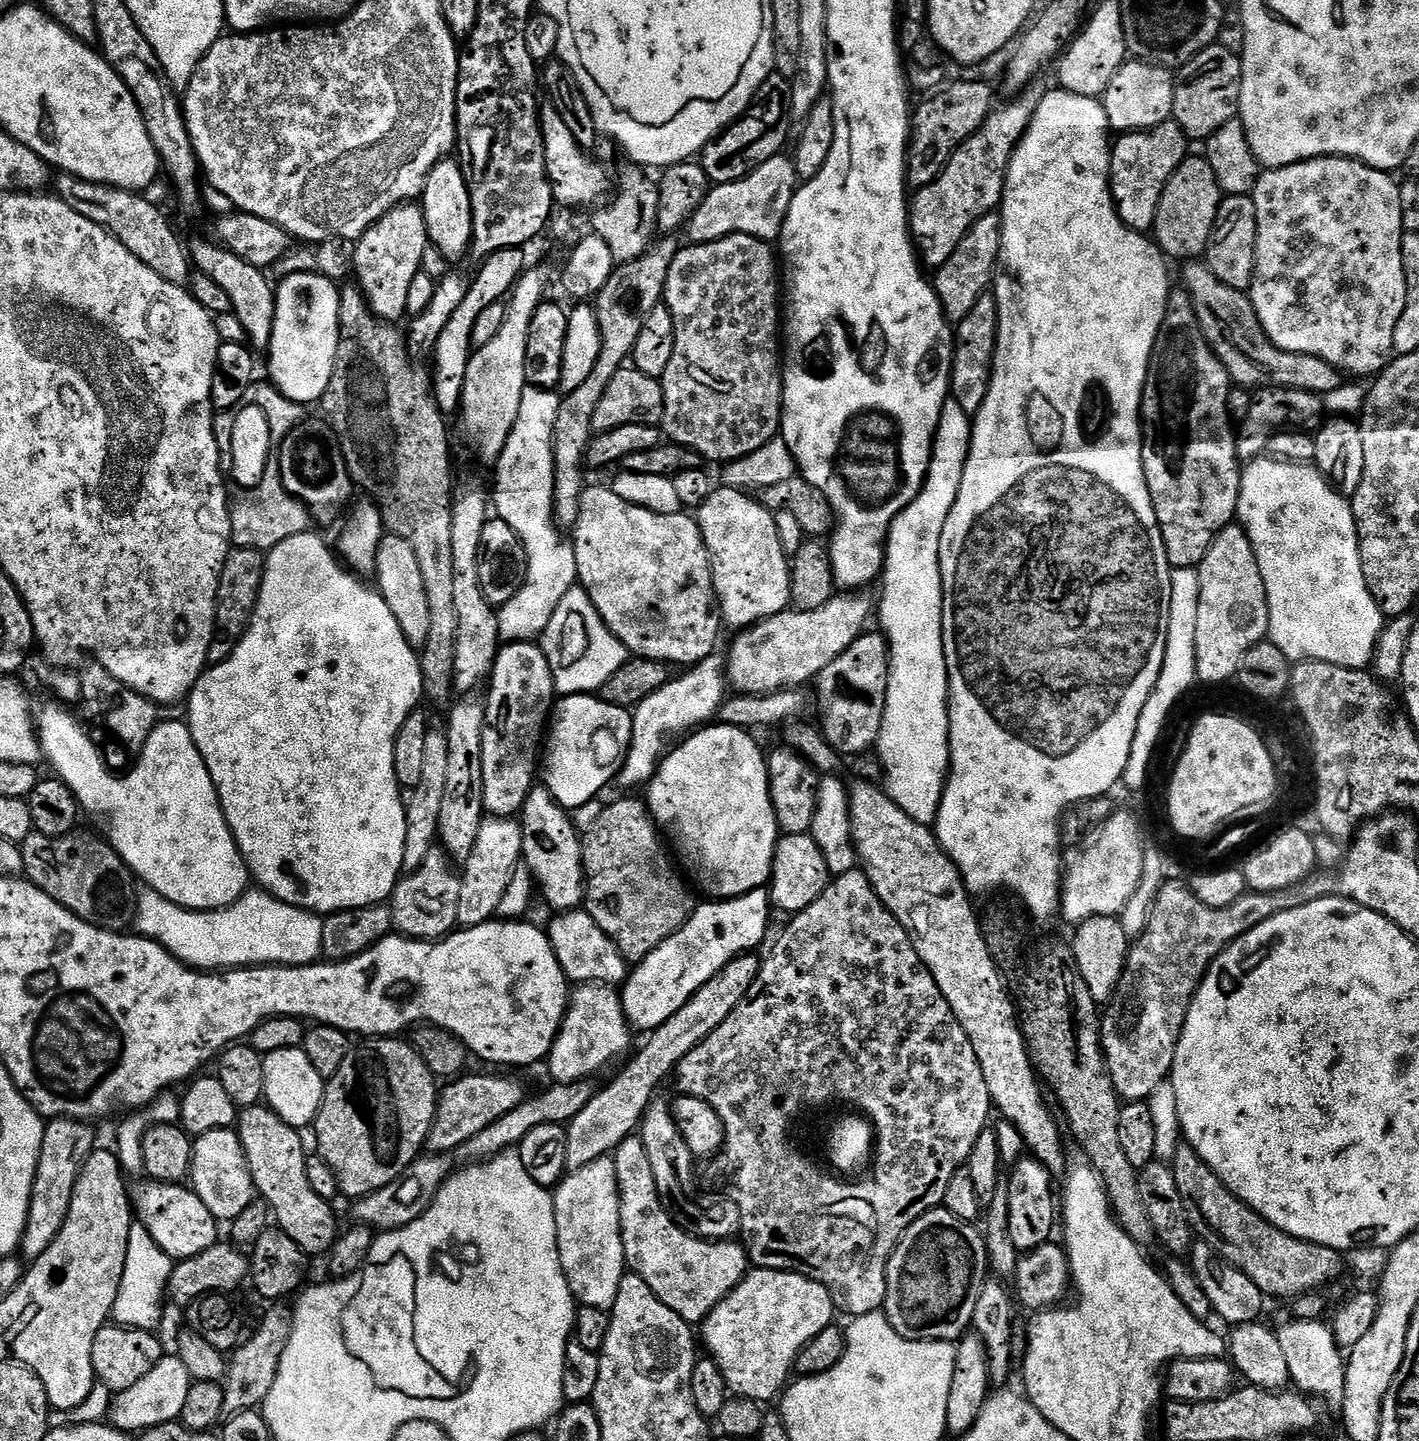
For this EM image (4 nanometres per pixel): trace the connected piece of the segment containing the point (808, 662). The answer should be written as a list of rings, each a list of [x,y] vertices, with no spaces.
[[[837,594],[832,597],[830,602],[826,602],[826,606],[818,606],[818,610],[806,610],[805,612],[798,612],[795,610],[785,610],[774,614],[770,618],[766,618],[762,622],[753,624],[752,627],[743,629],[739,633],[740,636],[732,644],[732,649],[726,652],[726,679],[733,689],[737,693],[743,694],[745,696],[762,696],[769,692],[776,692],[780,689],[793,688],[797,686],[804,686],[808,680],[809,682],[815,681],[816,677],[820,675],[822,670],[826,670],[826,666],[830,666],[830,662],[834,662],[834,658],[838,658],[838,654],[842,654],[844,651],[852,645],[859,638],[859,636],[869,627],[868,615],[873,615],[874,604],[867,600],[866,597],[860,596],[864,594]]]

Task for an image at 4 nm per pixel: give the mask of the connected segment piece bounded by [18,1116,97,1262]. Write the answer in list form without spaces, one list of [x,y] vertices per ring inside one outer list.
[[[64,1116],[49,1119],[44,1125],[42,1150],[36,1167],[36,1177],[30,1198],[28,1221],[20,1239],[19,1255],[25,1261],[37,1260],[58,1238],[66,1218],[70,1214],[70,1202],[74,1198],[74,1186],[82,1174],[82,1166],[97,1147],[96,1132],[91,1123],[83,1120],[67,1120]]]

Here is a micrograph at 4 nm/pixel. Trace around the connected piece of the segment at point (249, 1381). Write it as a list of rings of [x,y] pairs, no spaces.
[[[276,1302],[260,1320],[256,1333],[241,1343],[234,1353],[234,1363],[229,1367],[226,1379],[223,1381],[224,1405],[222,1414],[224,1420],[234,1419],[243,1412],[255,1412],[263,1405],[265,1398],[274,1386],[274,1378],[278,1378],[278,1366],[282,1362],[282,1354],[286,1354],[286,1346],[292,1333],[293,1305],[288,1302]]]

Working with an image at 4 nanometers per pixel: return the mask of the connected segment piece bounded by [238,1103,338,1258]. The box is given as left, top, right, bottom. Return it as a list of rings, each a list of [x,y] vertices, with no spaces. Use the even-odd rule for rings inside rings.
[[[263,1103],[239,1113],[238,1135],[248,1159],[255,1191],[264,1195],[261,1196],[263,1203],[268,1205],[275,1223],[290,1234],[290,1238],[294,1238],[294,1242],[298,1242],[300,1249],[309,1257],[323,1257],[331,1253],[338,1235],[336,1216],[332,1213],[333,1205],[318,1198],[314,1186],[310,1186],[310,1178],[306,1176],[308,1156],[304,1152],[304,1140],[300,1137],[303,1135]]]

